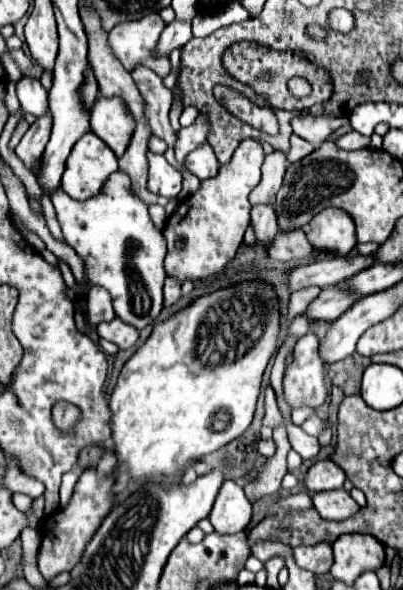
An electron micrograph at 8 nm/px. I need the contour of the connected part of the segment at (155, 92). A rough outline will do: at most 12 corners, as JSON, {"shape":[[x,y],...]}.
{"shape":[[151,69],[133,71],[153,133],[173,149],[173,91]]}

